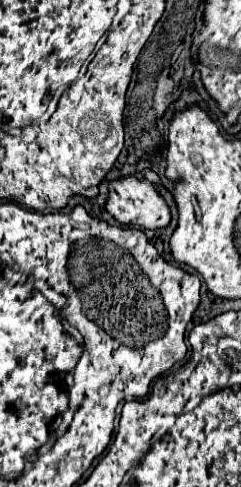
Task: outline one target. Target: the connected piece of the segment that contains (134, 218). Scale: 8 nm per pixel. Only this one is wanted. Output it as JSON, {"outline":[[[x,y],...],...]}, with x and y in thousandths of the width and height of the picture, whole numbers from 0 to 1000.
{"outline":[[[515,361],[456,374],[440,435],[515,464],[614,472],[664,472],[705,456],[705,427],[664,407],[647,382],[556,361]]]}

